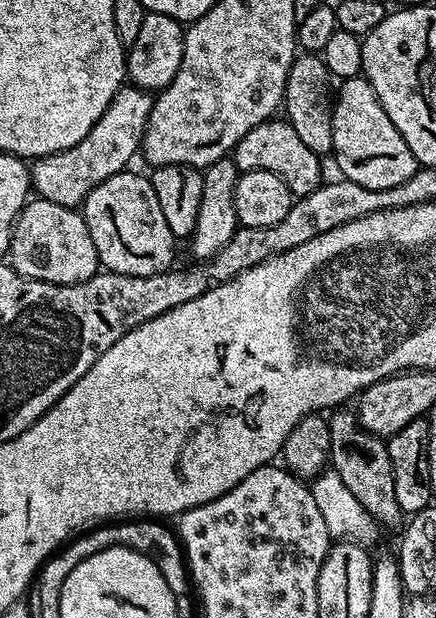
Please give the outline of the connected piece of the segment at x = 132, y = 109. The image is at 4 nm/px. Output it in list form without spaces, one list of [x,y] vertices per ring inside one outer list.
[[[124,86],[116,92],[109,102],[105,114],[97,118],[93,130],[77,142],[69,150],[61,150],[52,156],[38,157],[30,165],[31,187],[34,195],[40,200],[57,202],[66,208],[82,205],[84,198],[105,178],[124,171],[127,164],[140,151],[145,134],[145,126],[149,122],[152,93],[143,88]]]

